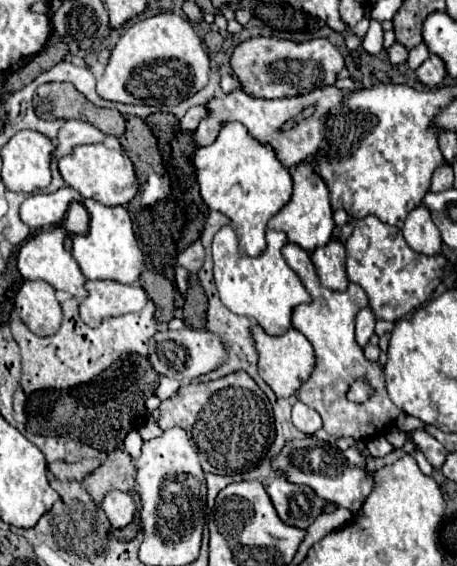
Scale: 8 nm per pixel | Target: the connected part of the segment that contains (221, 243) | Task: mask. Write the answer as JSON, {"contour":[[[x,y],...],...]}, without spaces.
{"contour":[[[225,225],[213,239],[213,261],[215,261],[215,283],[219,297],[227,309],[237,315],[253,317],[265,333],[281,335],[291,327],[293,307],[309,303],[309,293],[303,287],[297,273],[287,265],[281,247],[287,243],[287,235],[269,229],[267,249],[259,257],[241,257],[237,249],[235,231]]]}

